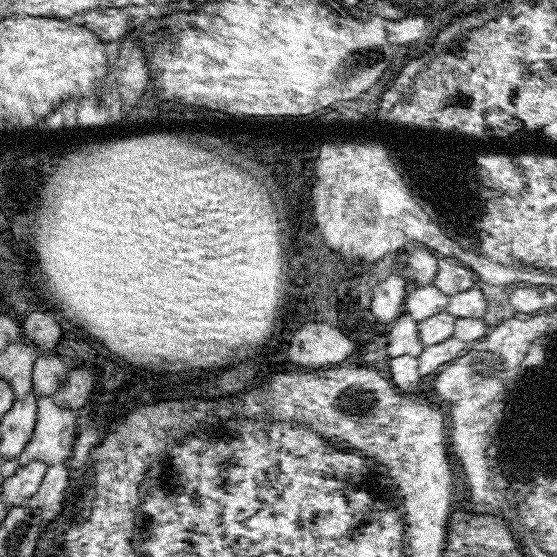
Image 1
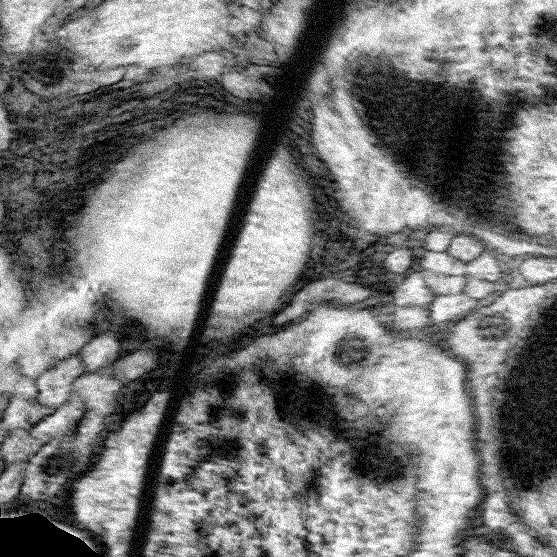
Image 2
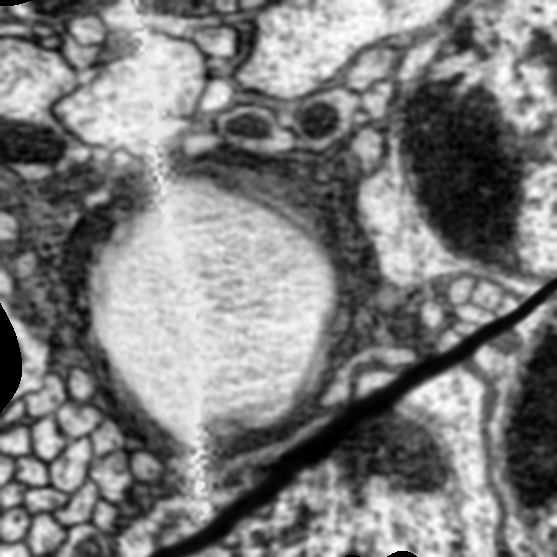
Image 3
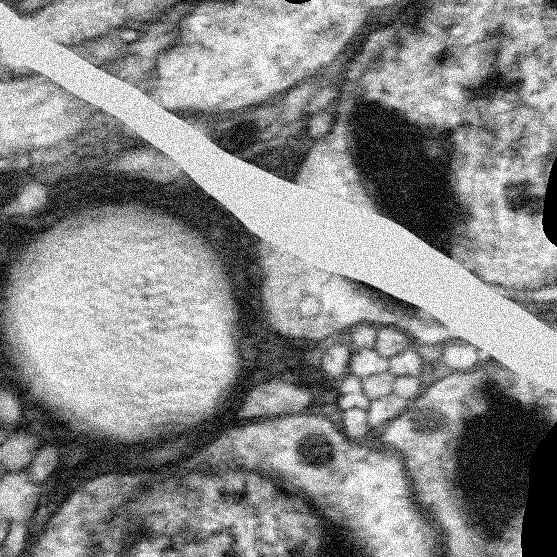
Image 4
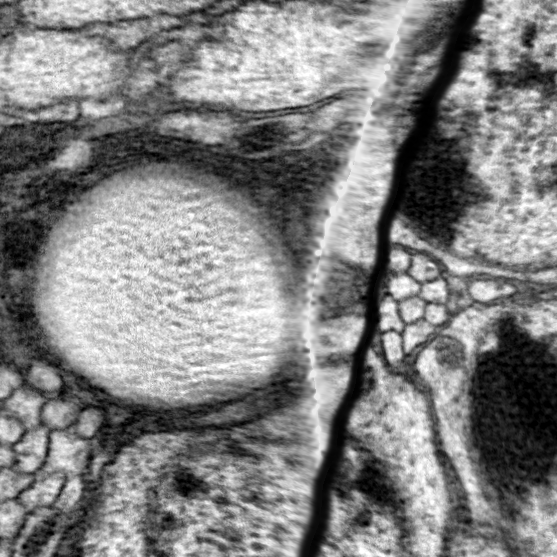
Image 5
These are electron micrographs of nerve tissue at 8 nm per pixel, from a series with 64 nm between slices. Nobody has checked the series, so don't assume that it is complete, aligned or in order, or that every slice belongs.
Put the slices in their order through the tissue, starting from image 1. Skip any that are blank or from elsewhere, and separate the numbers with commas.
1, 5, 4, 2, 3

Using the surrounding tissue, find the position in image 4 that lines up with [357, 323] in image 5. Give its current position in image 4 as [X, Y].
[284, 391]

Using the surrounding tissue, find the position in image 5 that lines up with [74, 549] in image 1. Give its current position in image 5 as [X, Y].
[94, 554]

